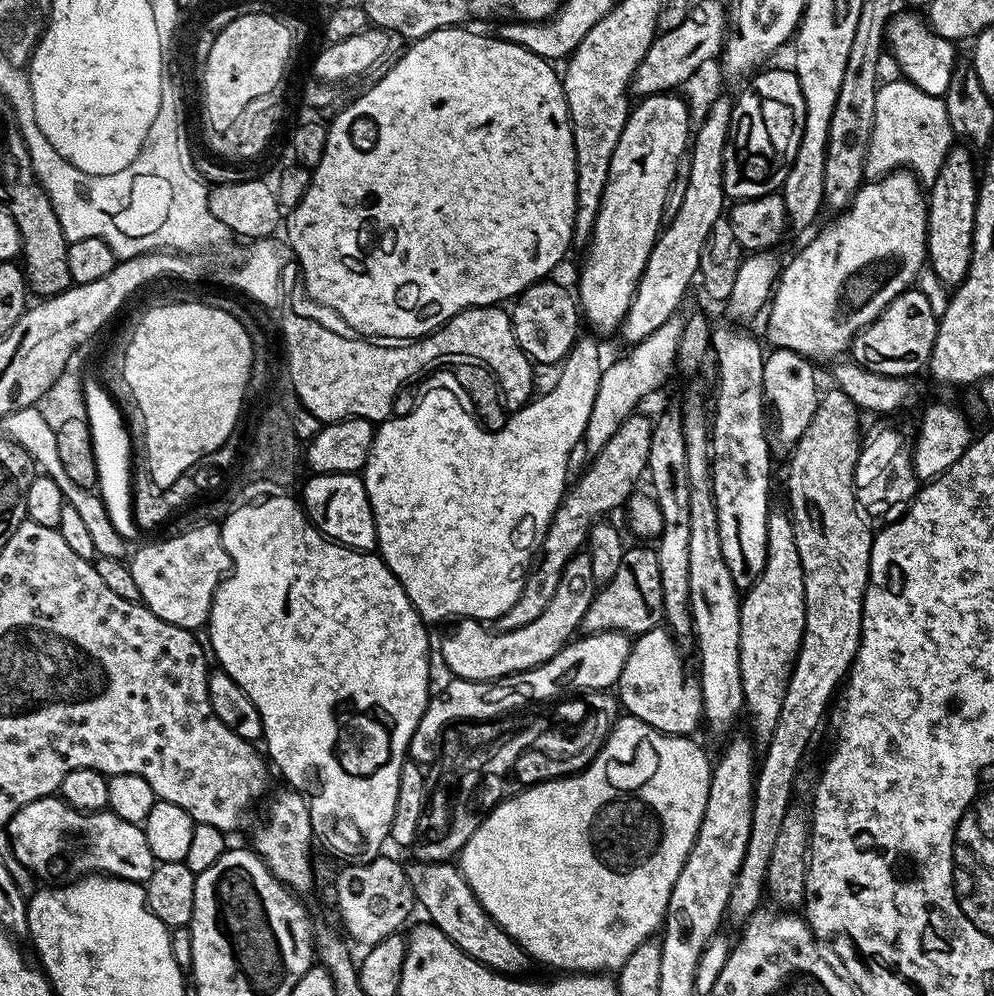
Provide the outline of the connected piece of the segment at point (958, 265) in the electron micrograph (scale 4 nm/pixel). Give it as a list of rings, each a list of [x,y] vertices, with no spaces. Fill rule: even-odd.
[[[953,146],[945,156],[937,177],[926,192],[928,201],[928,259],[927,267],[931,275],[941,281],[948,290],[954,290],[966,278],[970,270],[972,243],[974,242],[974,222],[976,221],[976,197],[978,195],[978,160],[972,157],[973,149],[968,146]]]

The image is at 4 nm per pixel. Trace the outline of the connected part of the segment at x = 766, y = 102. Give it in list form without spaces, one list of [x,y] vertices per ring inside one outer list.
[[[770,67],[755,73],[732,105],[732,125],[724,151],[724,195],[732,202],[779,193],[794,154],[798,154],[798,142],[802,142],[802,86],[798,86],[795,71]]]

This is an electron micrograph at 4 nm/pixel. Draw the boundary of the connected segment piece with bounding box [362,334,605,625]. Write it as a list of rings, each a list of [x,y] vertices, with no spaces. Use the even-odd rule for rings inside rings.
[[[581,335],[576,345],[568,351],[559,369],[560,377],[552,384],[552,392],[538,397],[533,404],[531,401],[525,403],[523,408],[515,409],[503,428],[489,430],[483,427],[466,407],[465,401],[448,387],[449,389],[432,388],[429,392],[427,389],[414,406],[414,410],[410,410],[410,414],[392,416],[375,429],[370,454],[362,469],[362,479],[376,523],[376,548],[378,555],[384,559],[385,566],[392,571],[394,578],[398,578],[402,590],[406,590],[410,602],[416,608],[416,613],[429,625],[436,624],[439,620],[448,622],[453,618],[494,622],[502,614],[506,614],[506,610],[510,610],[514,602],[518,602],[518,594],[522,594],[524,576],[528,572],[528,563],[532,561],[532,553],[539,548],[552,521],[552,515],[556,513],[557,506],[564,499],[566,485],[569,483],[568,463],[572,460],[572,451],[575,450],[576,444],[578,448],[583,441],[590,410],[594,410],[594,398],[598,394],[598,382],[602,378],[605,365],[600,364],[600,344],[595,340],[597,337],[592,336]]]

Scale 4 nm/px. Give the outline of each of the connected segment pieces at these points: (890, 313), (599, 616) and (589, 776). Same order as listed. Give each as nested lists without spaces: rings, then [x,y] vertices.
[[[919,290],[903,292],[890,302],[890,306],[886,306],[886,310],[882,310],[882,314],[878,314],[878,318],[874,318],[874,322],[855,336],[850,349],[851,359],[883,376],[915,377],[915,372],[928,368],[937,327],[938,318],[926,294]]]
[[[629,547],[622,558],[622,566],[618,566],[618,574],[614,574],[614,578],[597,591],[594,602],[590,602],[582,628],[588,634],[610,631],[639,634],[661,627],[663,618],[662,570],[658,570],[656,549]]]
[[[621,715],[612,725],[612,731],[600,747],[600,753],[583,772],[546,780],[543,784],[533,784],[501,800],[481,819],[474,834],[470,834],[466,846],[458,853],[458,867],[470,890],[474,890],[478,902],[482,902],[494,922],[498,922],[498,926],[502,926],[502,930],[510,934],[514,942],[524,947],[533,961],[541,960],[544,964],[553,964],[556,970],[567,970],[572,974],[604,974],[609,970],[619,970],[626,958],[630,958],[630,954],[634,954],[634,950],[642,946],[642,942],[653,939],[661,931],[672,887],[694,846],[694,838],[706,810],[706,794],[710,790],[711,777],[710,756],[708,760],[707,754],[692,738],[668,736],[638,718]]]

